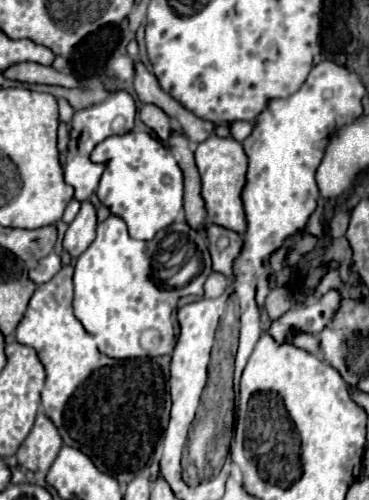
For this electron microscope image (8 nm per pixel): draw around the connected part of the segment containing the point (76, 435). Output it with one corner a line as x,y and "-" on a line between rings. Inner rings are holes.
66,265
54,275
52,281
38,285
24,319
16,329
16,341
34,347
46,369
42,407
58,427
62,441
88,455
102,473
112,475
120,483
130,483
136,475
142,475
148,469
150,459
168,427
170,355
152,357
150,361
138,359
138,363
118,359
116,385
116,359
100,353
94,337
74,317
72,275
74,267

